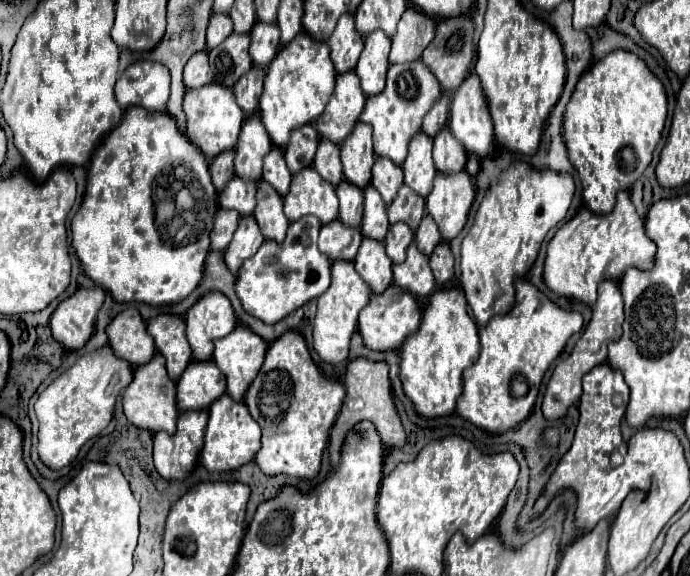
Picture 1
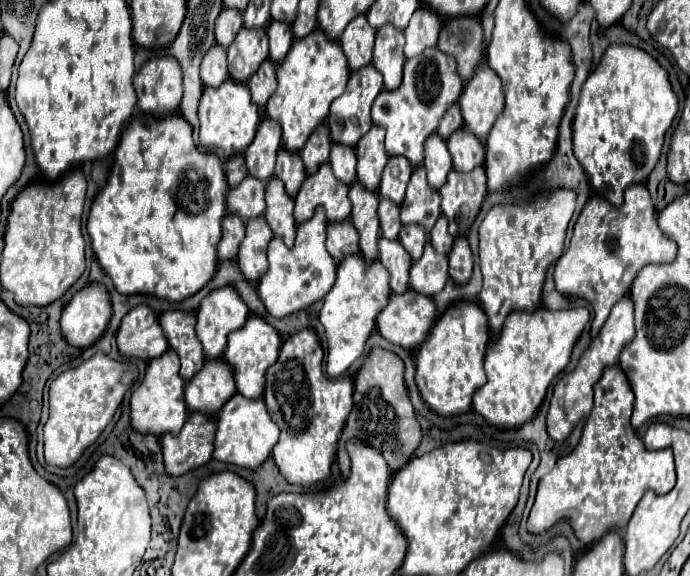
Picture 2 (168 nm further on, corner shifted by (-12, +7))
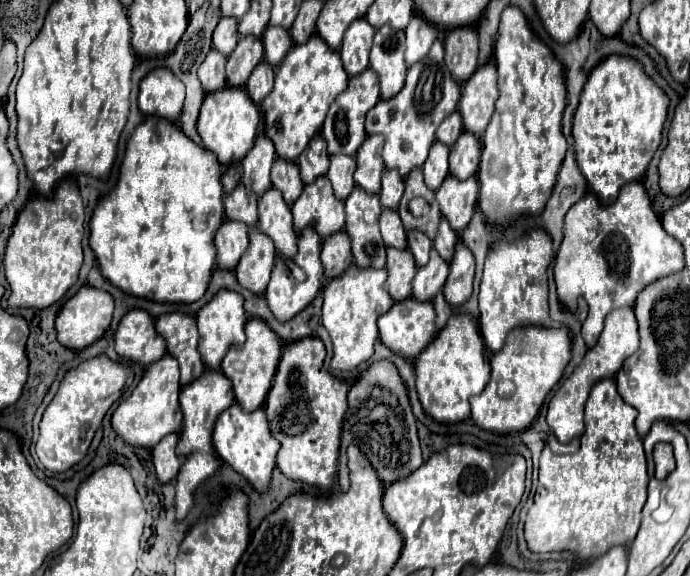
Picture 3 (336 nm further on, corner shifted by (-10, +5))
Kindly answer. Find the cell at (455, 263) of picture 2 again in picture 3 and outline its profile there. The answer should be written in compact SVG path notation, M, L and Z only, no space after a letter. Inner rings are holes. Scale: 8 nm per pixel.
M460 242L450 262L450 274L444 284L444 298L450 306L462 306L472 296L472 282L474 282L474 256L472 252Z

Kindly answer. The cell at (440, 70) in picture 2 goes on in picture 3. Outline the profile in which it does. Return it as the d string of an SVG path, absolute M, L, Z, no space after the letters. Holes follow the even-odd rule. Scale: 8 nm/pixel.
M436 40L426 60L412 64L406 74L404 88L390 100L378 100L378 104L366 116L366 132L384 136L384 166L406 176L412 168L420 168L434 142L438 124L456 110L460 100L460 84L452 80L450 70L444 64L442 42Z

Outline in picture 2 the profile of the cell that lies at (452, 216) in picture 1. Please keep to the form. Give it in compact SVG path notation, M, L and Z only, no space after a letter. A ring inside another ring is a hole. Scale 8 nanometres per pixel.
M482 166L472 172L452 170L446 184L438 192L442 196L442 214L450 222L450 234L462 236L474 222L488 192L486 172Z

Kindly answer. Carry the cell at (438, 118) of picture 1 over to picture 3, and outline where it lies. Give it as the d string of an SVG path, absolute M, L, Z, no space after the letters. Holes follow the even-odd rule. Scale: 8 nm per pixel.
M452 112L450 116L446 116L446 120L442 120L442 124L436 130L436 140L440 140L446 146L452 146L456 142L456 138L462 134L462 116L460 112Z

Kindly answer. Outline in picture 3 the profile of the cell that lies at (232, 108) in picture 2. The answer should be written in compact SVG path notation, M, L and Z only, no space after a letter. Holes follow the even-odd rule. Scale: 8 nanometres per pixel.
M226 86L218 92L206 94L206 100L202 104L202 112L198 118L198 134L202 138L202 146L210 150L220 164L230 166L240 162L254 146L258 122L260 122L260 112L256 104L250 100L250 96L246 96L242 88Z

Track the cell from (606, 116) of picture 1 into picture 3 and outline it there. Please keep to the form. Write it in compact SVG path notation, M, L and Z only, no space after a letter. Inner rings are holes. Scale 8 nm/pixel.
M608 56L590 72L574 114L572 136L580 172L602 204L612 204L622 184L644 178L660 146L666 112L668 96L644 74L638 60Z

